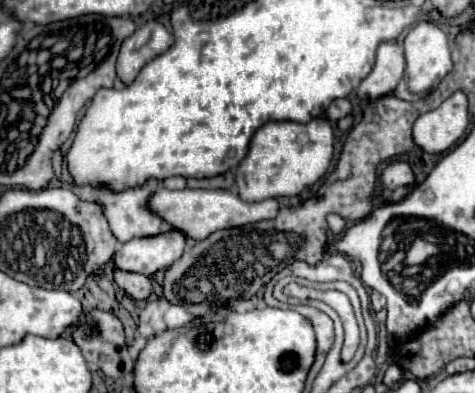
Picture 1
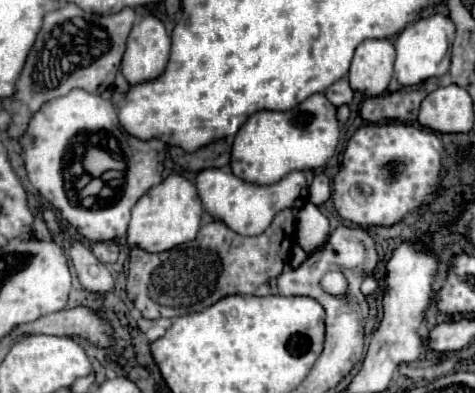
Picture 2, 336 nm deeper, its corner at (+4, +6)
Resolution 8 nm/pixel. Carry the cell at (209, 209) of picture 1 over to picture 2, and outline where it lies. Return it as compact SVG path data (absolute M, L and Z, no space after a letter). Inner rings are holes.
M204 169L196 177L196 185L198 185L198 193L208 213L220 219L222 223L230 225L230 229L242 235L264 233L278 211L286 207L300 209L308 201L308 181L306 181L304 171L288 173L286 177L282 177L282 181L274 185L254 185L254 183L246 183L234 177L232 173L224 173L220 169Z

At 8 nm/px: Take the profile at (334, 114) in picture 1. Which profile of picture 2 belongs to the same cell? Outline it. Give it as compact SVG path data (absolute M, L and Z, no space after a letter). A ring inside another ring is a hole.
M346 77L340 79L340 81L336 81L334 85L330 85L330 87L326 89L328 101L334 103L336 107L338 107L338 105L344 105L344 103L350 103L350 101L352 101L352 95L354 95L354 91L350 89Z

